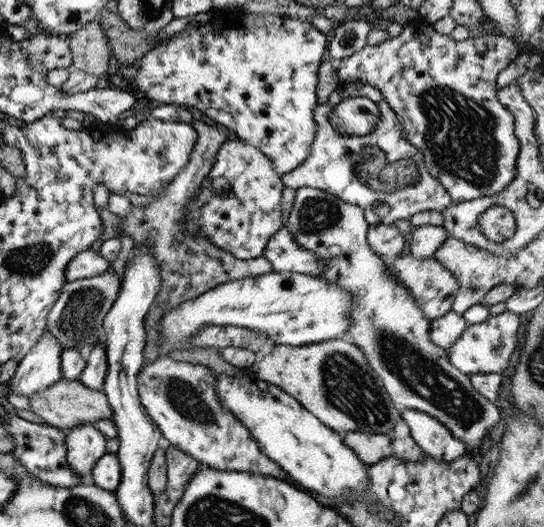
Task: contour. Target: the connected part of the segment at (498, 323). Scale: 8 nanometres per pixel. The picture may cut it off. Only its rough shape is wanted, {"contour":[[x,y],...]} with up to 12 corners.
{"contour":[[508,311],[468,325],[448,349],[466,375],[501,373],[519,346]]}

